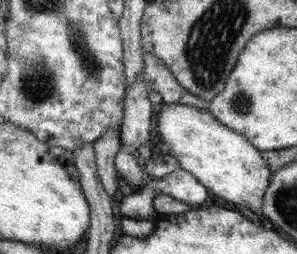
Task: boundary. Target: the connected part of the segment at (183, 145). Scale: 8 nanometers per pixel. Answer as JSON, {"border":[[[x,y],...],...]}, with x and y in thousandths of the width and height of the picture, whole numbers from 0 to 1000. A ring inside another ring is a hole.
{"border":[[[559,409],[529,437],[529,508],[562,610],[603,638],[603,661],[633,673],[710,760],[798,823],[879,823],[896,744],[919,697],[889,602],[822,528],[747,492],[717,449],[653,417]]]}

